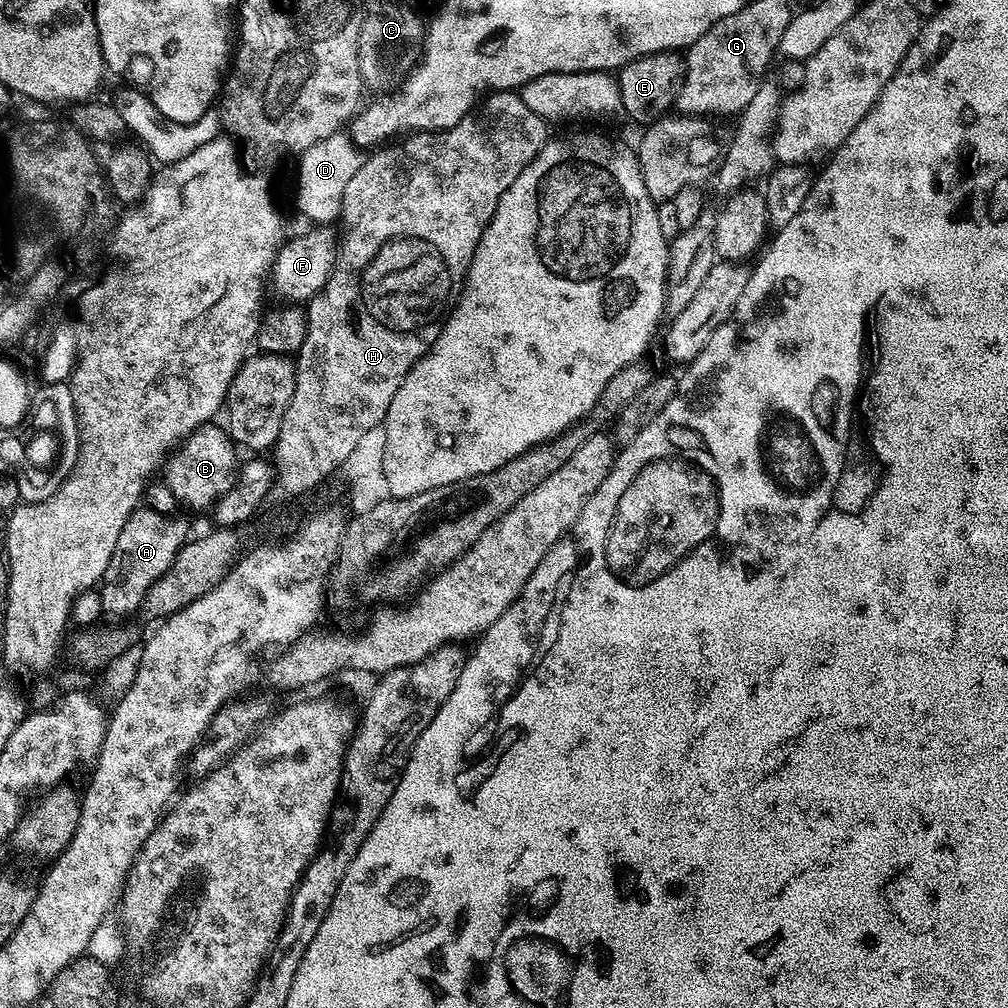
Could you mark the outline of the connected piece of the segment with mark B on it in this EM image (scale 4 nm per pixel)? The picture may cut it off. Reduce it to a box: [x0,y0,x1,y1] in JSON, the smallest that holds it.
[164,422,240,511]

